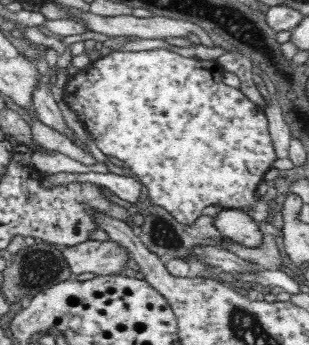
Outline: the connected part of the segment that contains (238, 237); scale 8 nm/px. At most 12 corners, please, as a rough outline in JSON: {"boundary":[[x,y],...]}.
{"boundary":[[222,208],[214,224],[224,237],[258,248],[264,234],[242,209]]}

